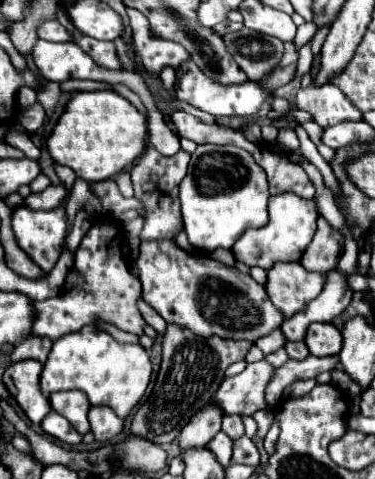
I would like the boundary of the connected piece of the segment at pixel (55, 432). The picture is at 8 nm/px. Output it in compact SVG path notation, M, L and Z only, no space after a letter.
M51 410L49 416L41 422L41 428L43 428L47 434L55 436L57 440L61 440L61 442L65 442L65 444L79 444L79 442L83 440L83 436L77 434L77 430L69 424L69 420L63 418L61 414L57 414L55 410Z

